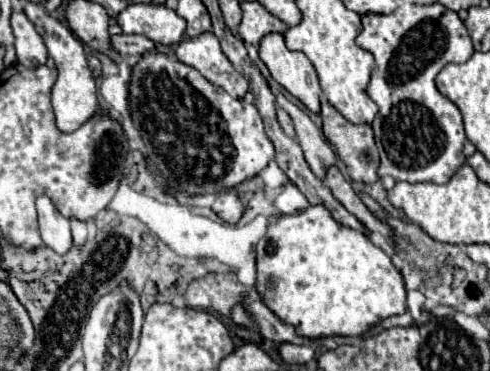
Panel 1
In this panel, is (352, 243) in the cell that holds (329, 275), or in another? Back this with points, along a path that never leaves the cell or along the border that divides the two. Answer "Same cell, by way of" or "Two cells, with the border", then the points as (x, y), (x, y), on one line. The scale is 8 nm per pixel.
Same cell, by way of (330, 247)

